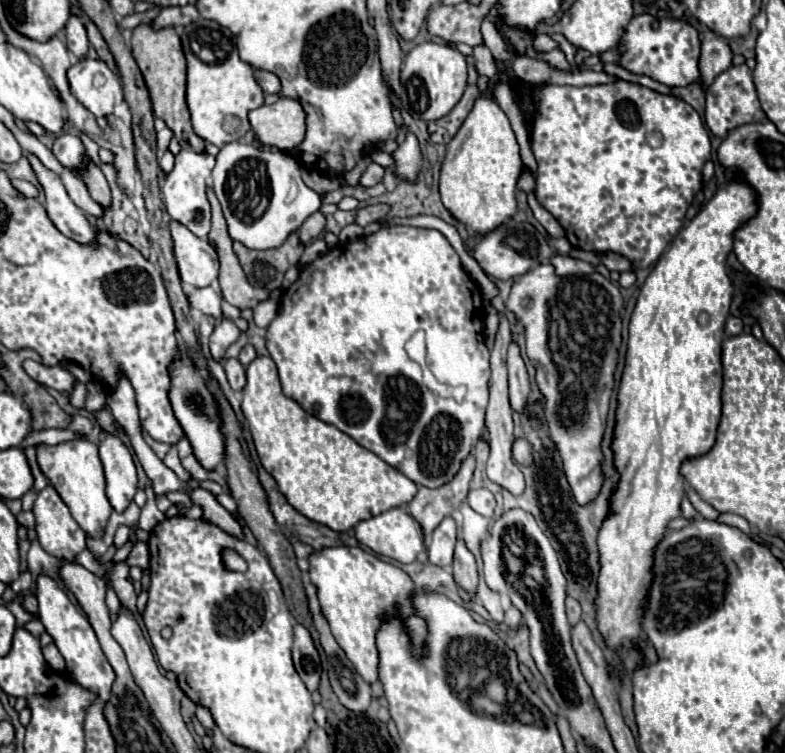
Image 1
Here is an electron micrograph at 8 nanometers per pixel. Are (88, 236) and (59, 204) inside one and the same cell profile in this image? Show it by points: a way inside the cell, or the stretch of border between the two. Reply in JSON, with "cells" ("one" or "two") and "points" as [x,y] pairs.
{"cells":"one","points":[[73,222]]}

